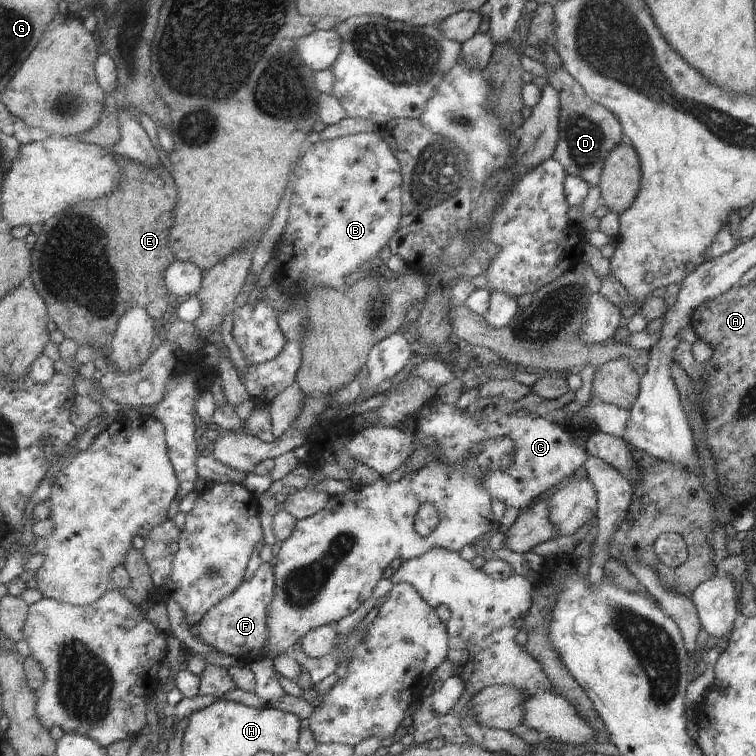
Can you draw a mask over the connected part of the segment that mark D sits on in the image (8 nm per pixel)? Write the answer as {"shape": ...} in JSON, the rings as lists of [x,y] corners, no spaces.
{"shape":[[[562,64],[554,72],[546,71],[546,74],[548,83],[558,90],[561,103],[561,134],[553,159],[565,167],[568,176],[580,176],[589,187],[597,187],[608,154],[627,140],[621,134],[619,120],[612,111],[593,102],[585,94],[584,86]]]}

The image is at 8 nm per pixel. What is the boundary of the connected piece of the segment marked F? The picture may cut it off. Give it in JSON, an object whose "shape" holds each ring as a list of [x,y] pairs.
{"shape":[[[262,563],[251,580],[243,584],[225,600],[214,606],[203,617],[198,626],[198,637],[201,637],[207,644],[226,655],[243,659],[249,664],[266,658],[264,654],[268,644],[268,610],[271,609],[272,600],[276,593],[276,571],[273,563]]]}

